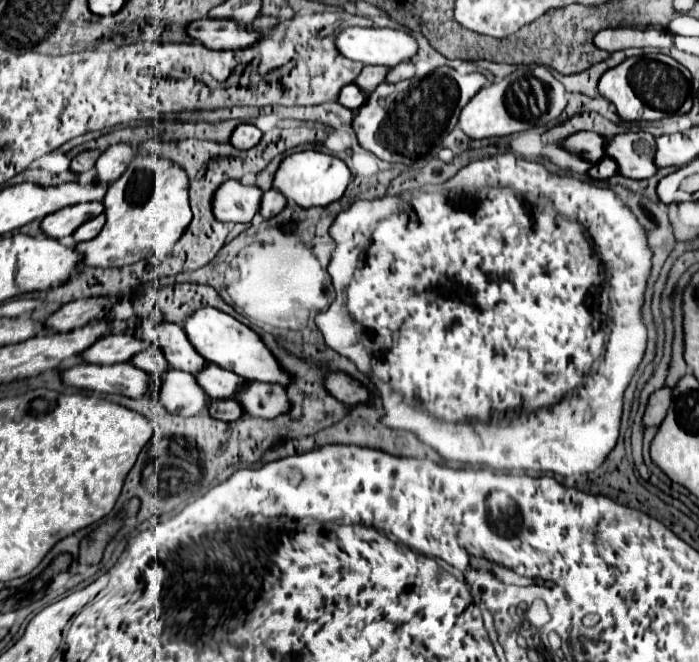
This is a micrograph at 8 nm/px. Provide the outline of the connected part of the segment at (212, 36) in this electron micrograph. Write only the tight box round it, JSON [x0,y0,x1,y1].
[187,19,261,49]

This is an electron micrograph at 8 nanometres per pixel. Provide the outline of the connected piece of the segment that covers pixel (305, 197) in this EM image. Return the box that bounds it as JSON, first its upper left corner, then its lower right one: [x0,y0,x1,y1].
[273,151,351,209]

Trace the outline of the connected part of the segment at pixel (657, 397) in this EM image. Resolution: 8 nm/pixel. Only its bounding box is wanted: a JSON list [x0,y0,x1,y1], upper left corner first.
[643,387,671,427]

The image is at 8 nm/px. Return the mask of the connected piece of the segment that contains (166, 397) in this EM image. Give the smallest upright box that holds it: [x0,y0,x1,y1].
[159,367,209,417]

